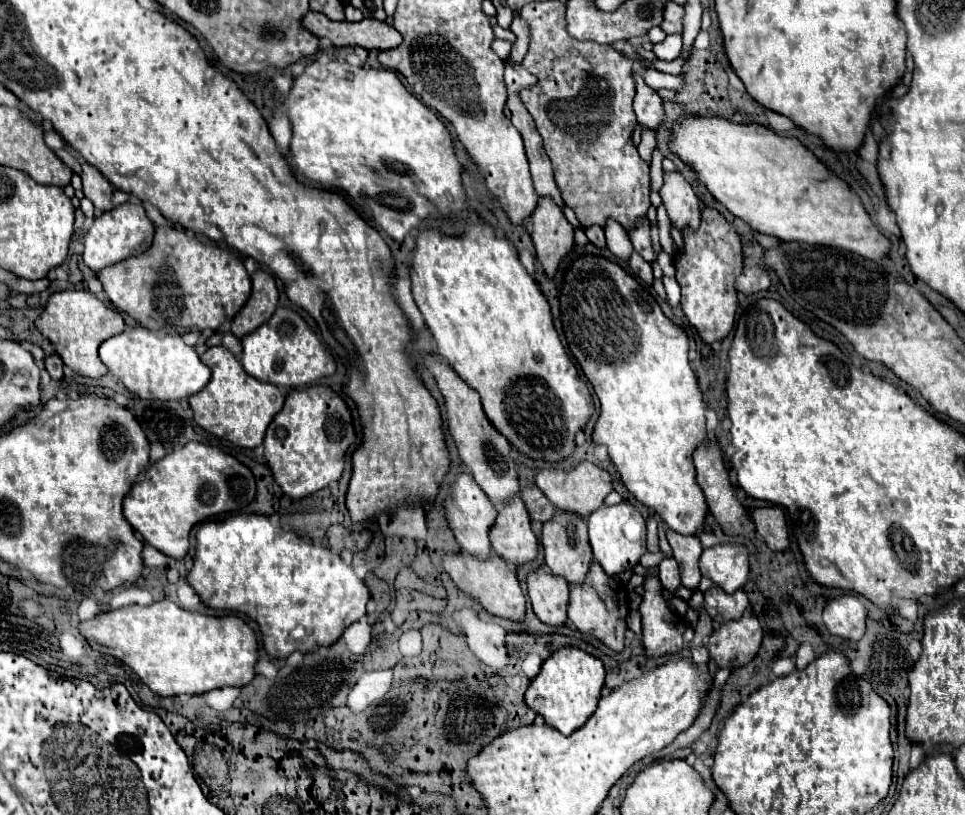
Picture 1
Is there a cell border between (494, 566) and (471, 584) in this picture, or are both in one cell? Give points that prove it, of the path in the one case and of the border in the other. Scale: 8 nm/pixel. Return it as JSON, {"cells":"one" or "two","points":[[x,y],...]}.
{"cells":"one","points":[[484,579]]}

